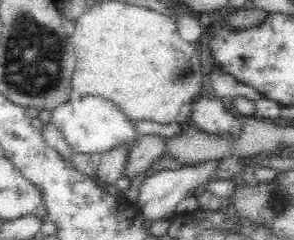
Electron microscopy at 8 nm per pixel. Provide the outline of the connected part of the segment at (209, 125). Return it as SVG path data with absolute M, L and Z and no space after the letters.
M201 93L201 97L193 101L193 111L191 111L189 121L193 121L197 129L209 135L223 137L223 135L237 133L237 121L235 121L233 111L229 111L223 105L223 101L213 95Z

